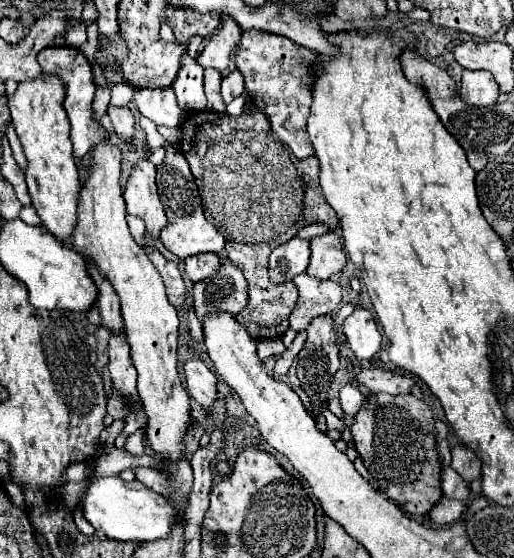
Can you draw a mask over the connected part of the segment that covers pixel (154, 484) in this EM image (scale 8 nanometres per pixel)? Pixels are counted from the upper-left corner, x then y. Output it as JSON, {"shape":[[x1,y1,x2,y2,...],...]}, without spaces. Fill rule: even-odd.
{"shape":[[137,467,135,469,135,475,137,479,147,485,149,489,161,493,161,495,167,495,167,491,171,491,171,479,167,473,163,471,157,471,157,469,147,469,147,467]]}

